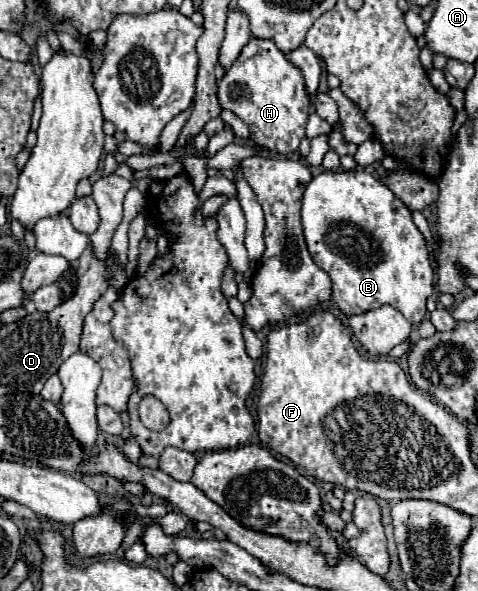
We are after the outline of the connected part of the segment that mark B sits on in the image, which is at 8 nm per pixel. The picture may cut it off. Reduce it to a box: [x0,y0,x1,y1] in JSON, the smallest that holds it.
[302,168,434,324]

